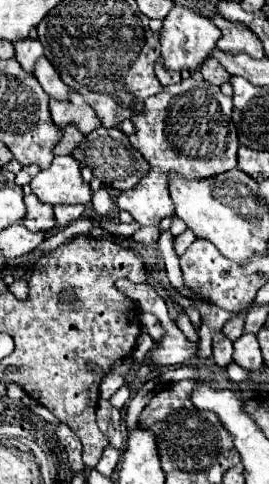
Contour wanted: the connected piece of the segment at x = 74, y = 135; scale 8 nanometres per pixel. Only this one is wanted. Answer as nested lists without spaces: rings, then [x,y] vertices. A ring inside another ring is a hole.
[[[72,125],[64,127],[62,131],[64,131],[64,135],[62,135],[60,143],[54,147],[54,151],[52,151],[54,155],[70,155],[70,151],[80,143],[80,137],[82,137],[82,133]]]

